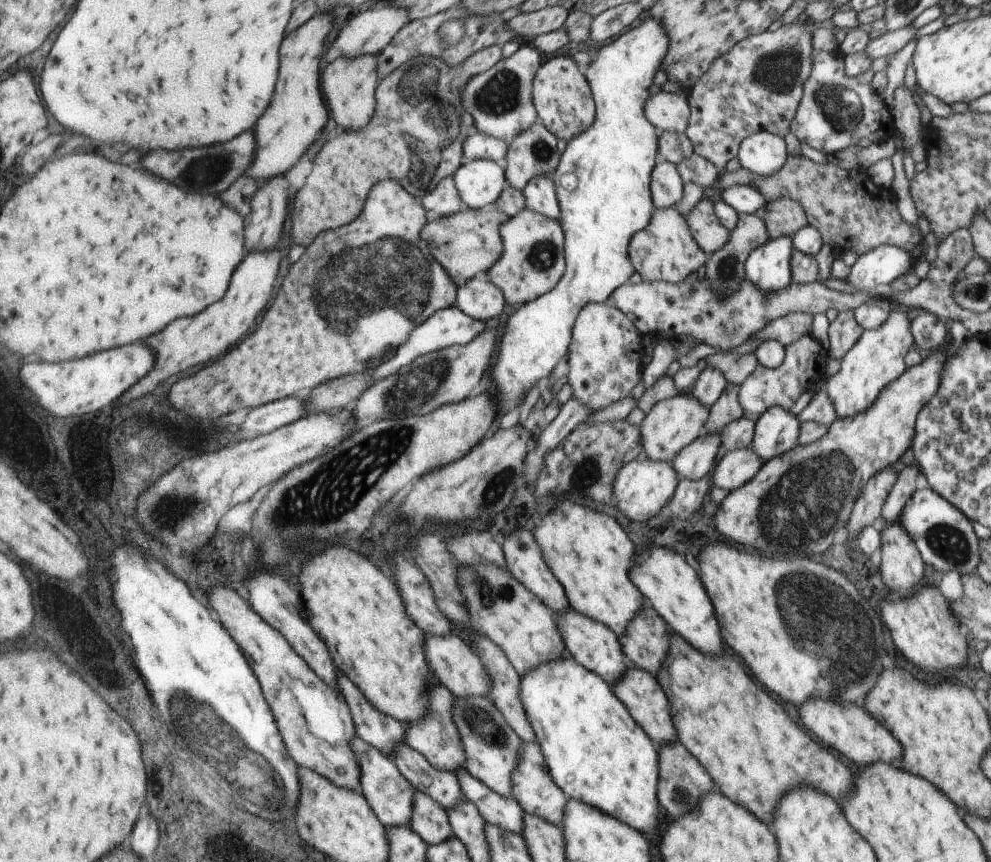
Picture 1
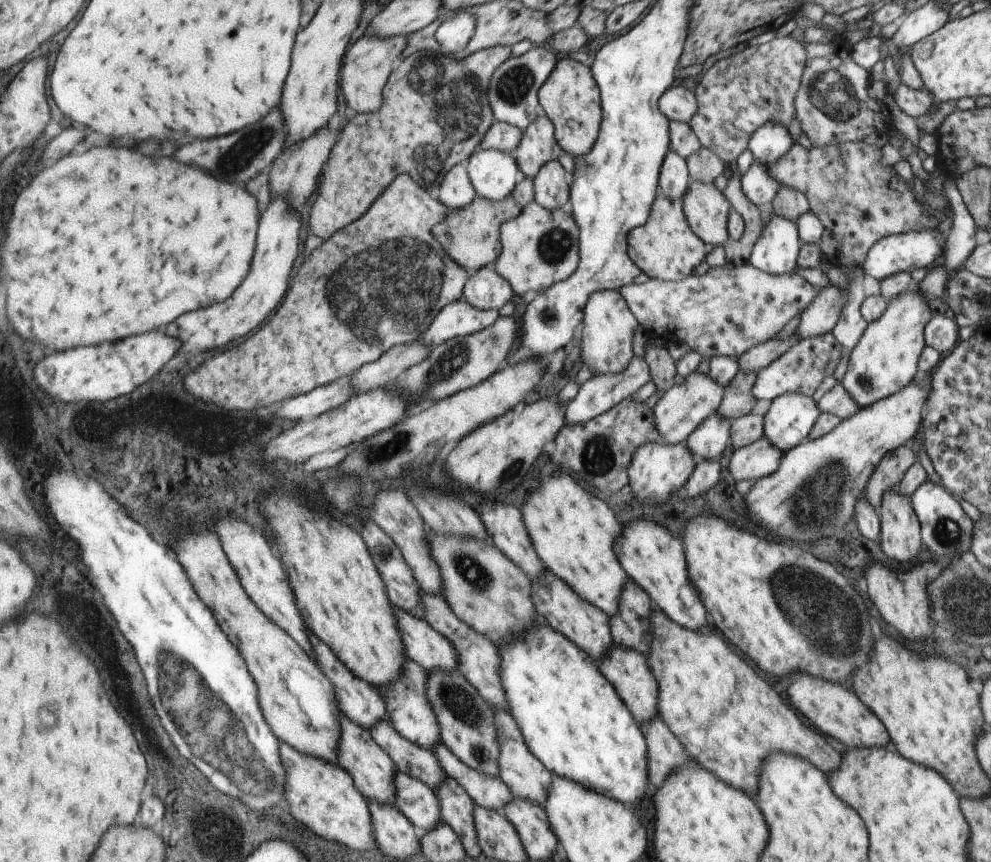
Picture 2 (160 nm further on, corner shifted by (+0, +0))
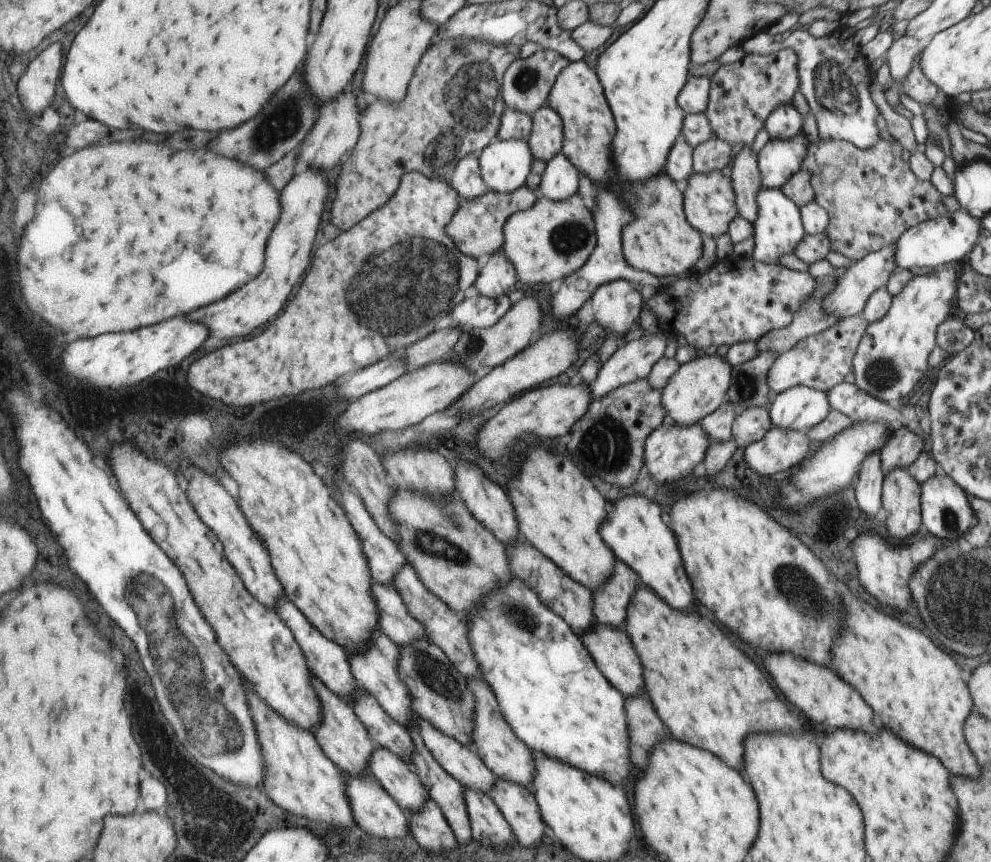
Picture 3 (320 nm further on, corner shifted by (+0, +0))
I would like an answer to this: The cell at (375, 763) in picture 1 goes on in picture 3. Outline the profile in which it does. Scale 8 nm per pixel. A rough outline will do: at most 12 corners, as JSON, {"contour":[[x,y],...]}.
{"contour":[[315,673],[322,704],[313,734],[349,774],[369,773],[377,746],[351,702]]}

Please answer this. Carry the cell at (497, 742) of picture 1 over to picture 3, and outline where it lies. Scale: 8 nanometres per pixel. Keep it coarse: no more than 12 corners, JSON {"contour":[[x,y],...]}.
{"contour":[[440,646],[400,648],[412,709],[471,745],[476,698]]}

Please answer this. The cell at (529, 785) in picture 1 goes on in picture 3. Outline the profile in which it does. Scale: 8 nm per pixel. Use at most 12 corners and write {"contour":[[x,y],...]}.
{"contour":[[481,677],[471,745],[497,777],[534,792],[533,750]]}

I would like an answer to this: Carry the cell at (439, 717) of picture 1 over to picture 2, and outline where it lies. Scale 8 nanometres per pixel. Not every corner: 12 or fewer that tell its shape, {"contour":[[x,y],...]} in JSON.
{"contour":[[404,658],[400,679],[379,694],[393,726],[435,750],[438,718],[427,670]]}

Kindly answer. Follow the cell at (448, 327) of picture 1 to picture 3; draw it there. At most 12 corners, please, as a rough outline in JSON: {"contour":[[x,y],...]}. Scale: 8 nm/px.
{"contour":[[471,288],[453,309],[451,326],[495,326],[512,309],[508,294],[491,298]]}

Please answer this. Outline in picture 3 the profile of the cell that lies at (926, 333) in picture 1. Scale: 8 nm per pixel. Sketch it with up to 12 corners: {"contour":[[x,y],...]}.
{"contour":[[958,317],[937,328],[936,341],[949,356],[963,350],[974,331]]}

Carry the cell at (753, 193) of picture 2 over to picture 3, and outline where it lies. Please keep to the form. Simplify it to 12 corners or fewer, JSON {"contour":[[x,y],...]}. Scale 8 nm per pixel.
{"contour":[[801,130],[756,153],[761,187],[779,189],[800,169]]}

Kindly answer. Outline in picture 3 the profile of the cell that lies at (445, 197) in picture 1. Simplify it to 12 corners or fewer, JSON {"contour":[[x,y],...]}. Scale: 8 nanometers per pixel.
{"contour":[[480,155],[465,157],[450,183],[464,202],[483,196],[489,186]]}

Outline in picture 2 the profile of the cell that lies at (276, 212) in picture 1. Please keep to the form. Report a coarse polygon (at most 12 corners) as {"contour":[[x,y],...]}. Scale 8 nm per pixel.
{"contour":[[329,126],[285,148],[267,174],[273,198],[313,196],[339,134]]}

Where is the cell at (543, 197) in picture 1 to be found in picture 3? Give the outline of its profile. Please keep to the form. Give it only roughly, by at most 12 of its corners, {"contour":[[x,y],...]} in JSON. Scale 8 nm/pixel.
{"contour":[[566,154],[548,162],[537,190],[565,200],[577,190],[578,173]]}

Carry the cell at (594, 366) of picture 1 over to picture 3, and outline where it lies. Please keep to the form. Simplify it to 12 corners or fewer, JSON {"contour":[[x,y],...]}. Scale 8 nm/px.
{"contour":[[621,279],[599,285],[590,299],[605,338],[623,334],[643,300]]}

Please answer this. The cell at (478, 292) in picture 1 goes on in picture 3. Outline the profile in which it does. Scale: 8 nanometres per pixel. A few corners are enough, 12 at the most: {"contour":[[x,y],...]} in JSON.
{"contour":[[497,251],[478,273],[482,295],[497,298],[519,287],[515,265]]}

